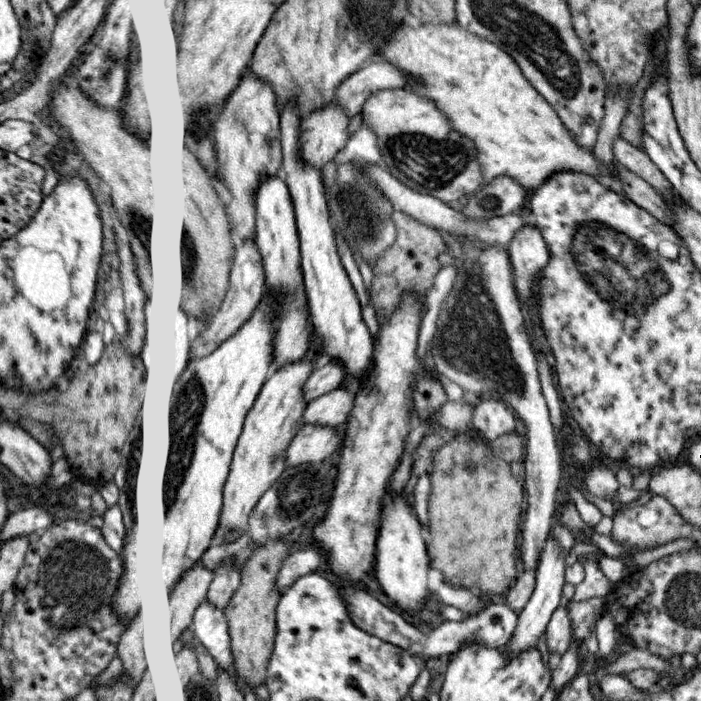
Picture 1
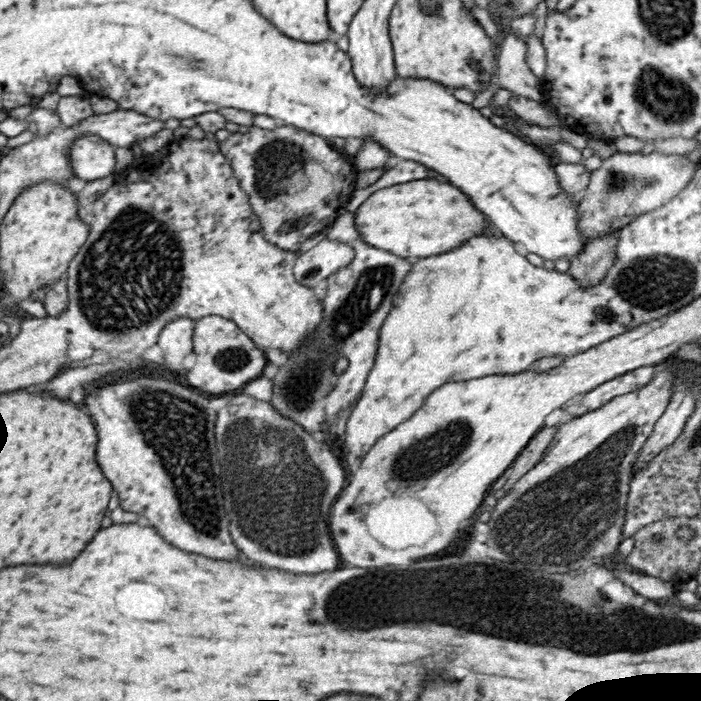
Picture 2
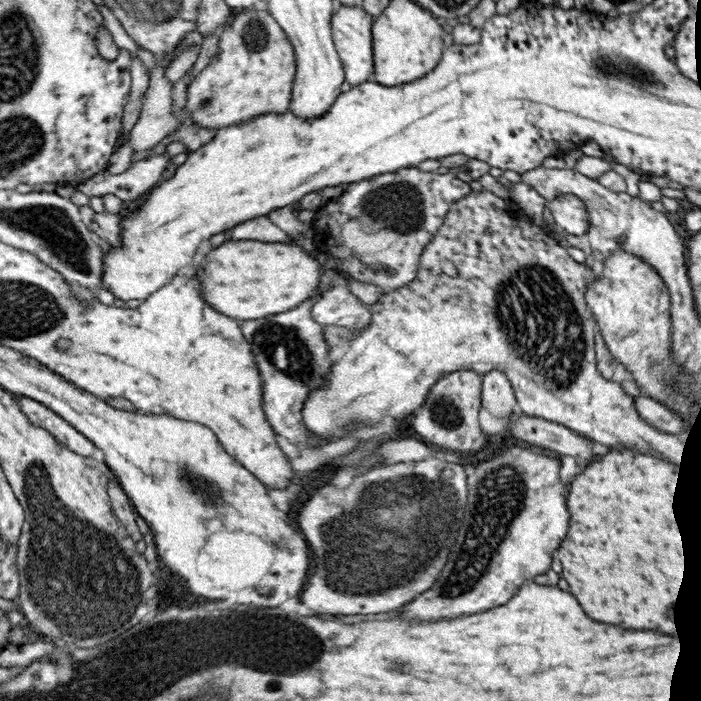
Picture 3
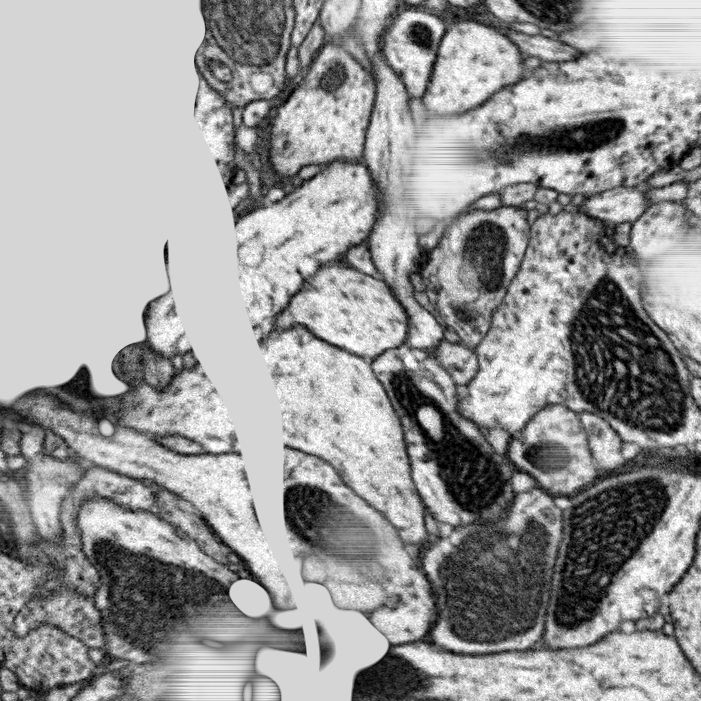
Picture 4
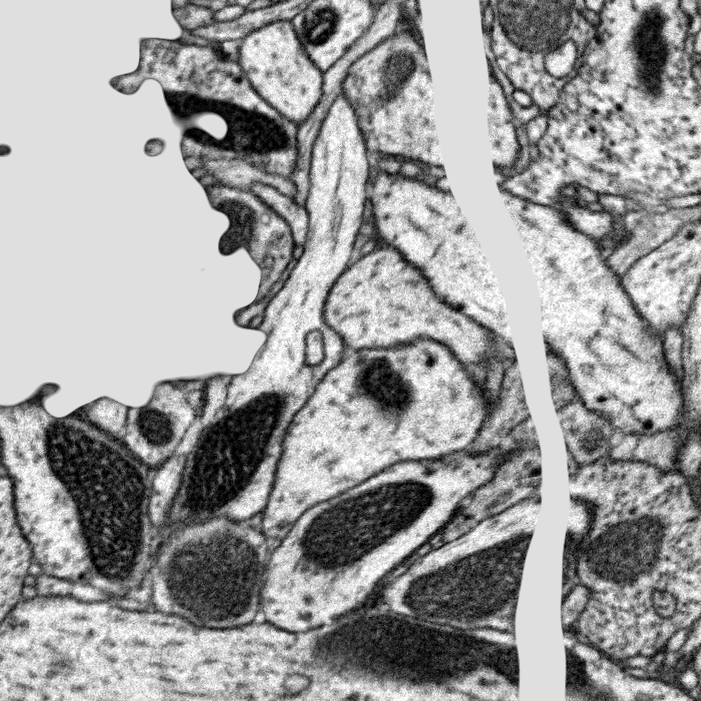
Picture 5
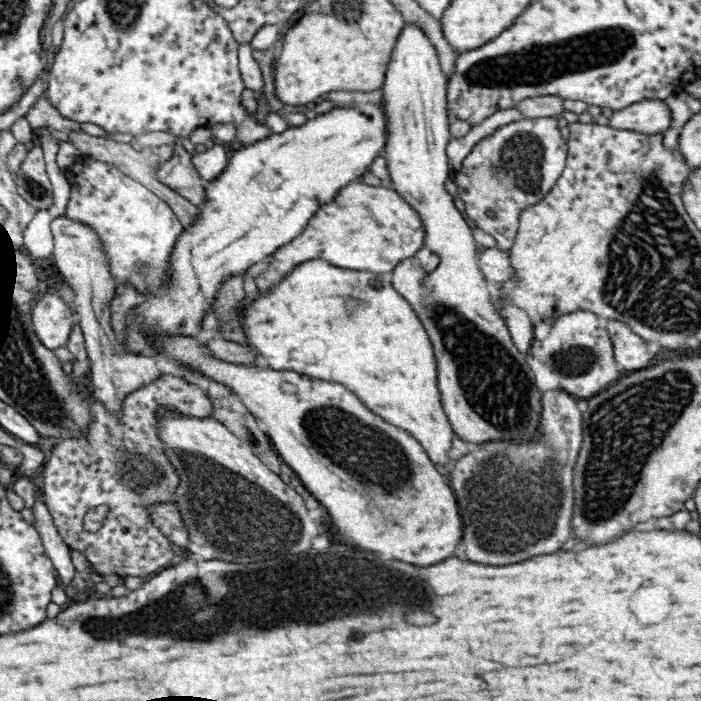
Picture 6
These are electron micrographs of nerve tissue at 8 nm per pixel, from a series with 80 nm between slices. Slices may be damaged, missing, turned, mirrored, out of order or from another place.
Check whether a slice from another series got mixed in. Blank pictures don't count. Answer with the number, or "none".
1

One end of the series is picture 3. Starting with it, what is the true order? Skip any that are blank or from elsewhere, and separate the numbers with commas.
3, 2, 4, 6, 5

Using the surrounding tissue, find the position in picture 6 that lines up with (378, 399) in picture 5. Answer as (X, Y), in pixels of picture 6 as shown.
(357, 323)

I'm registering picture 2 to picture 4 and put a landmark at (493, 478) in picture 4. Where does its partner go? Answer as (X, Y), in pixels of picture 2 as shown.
(282, 383)

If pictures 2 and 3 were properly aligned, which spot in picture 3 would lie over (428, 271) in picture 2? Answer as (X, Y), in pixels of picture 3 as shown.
(224, 334)

